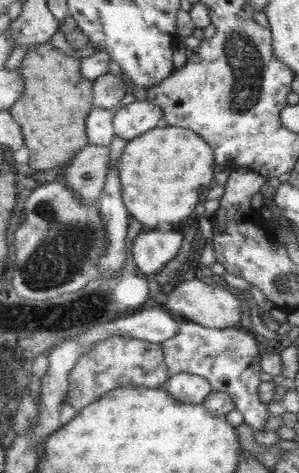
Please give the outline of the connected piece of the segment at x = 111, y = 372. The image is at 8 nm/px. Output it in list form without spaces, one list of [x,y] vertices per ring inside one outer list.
[[[115,335],[100,342],[85,354],[71,372],[71,392],[68,404],[81,411],[121,387],[166,389],[173,376],[165,358],[164,344],[139,340],[137,337]]]

